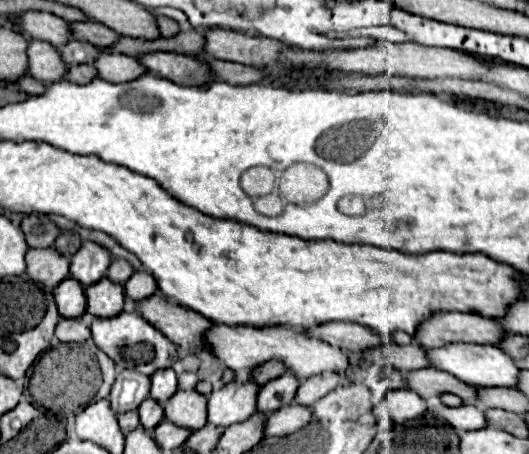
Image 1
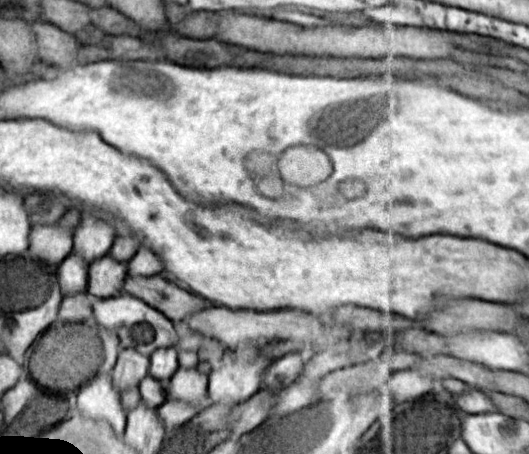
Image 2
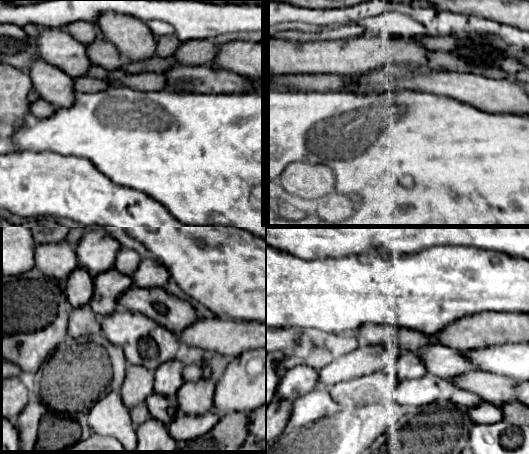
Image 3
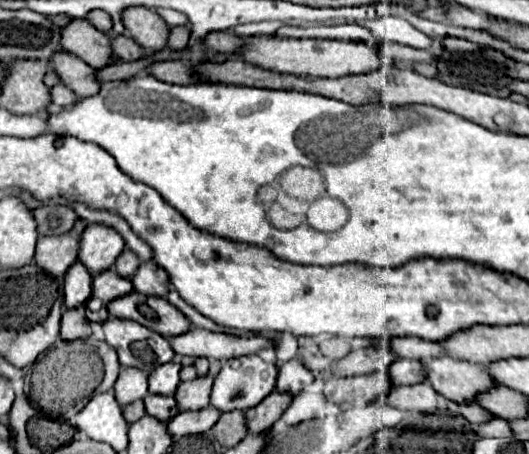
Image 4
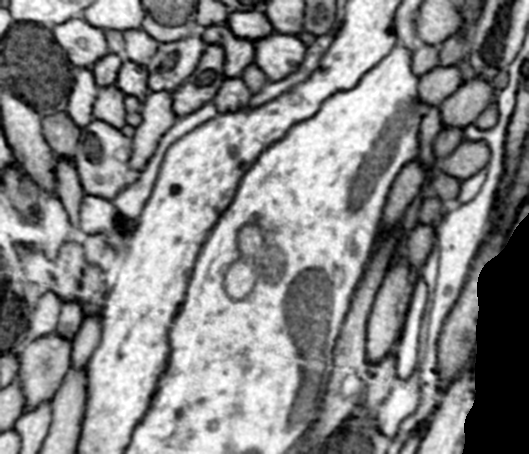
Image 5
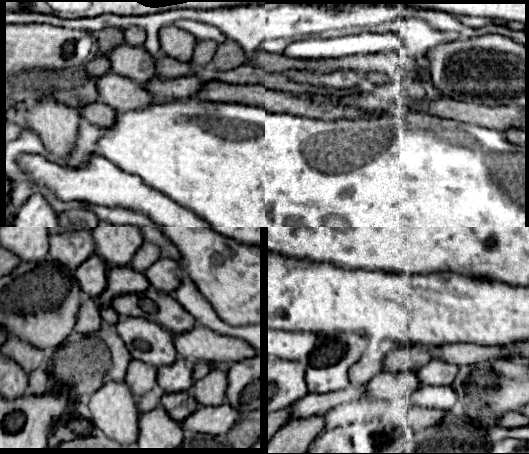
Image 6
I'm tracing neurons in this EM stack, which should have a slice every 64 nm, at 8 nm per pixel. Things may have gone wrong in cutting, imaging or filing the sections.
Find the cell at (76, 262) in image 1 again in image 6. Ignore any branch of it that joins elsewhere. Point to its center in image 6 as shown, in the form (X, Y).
(116, 239)

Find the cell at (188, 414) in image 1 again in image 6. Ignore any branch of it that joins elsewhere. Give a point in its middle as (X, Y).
(212, 391)

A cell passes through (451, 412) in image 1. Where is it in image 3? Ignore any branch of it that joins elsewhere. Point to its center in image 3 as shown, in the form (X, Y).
(484, 414)

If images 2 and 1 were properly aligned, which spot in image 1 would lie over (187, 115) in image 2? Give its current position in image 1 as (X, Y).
(185, 134)

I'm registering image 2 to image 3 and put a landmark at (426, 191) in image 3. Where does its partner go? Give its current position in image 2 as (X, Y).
(423, 187)

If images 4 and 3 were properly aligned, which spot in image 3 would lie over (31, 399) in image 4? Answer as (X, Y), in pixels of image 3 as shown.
(43, 395)

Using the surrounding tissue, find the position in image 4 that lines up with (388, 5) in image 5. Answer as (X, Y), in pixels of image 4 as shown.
(33, 152)

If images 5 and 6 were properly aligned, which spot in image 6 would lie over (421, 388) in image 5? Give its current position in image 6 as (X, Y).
(394, 25)

